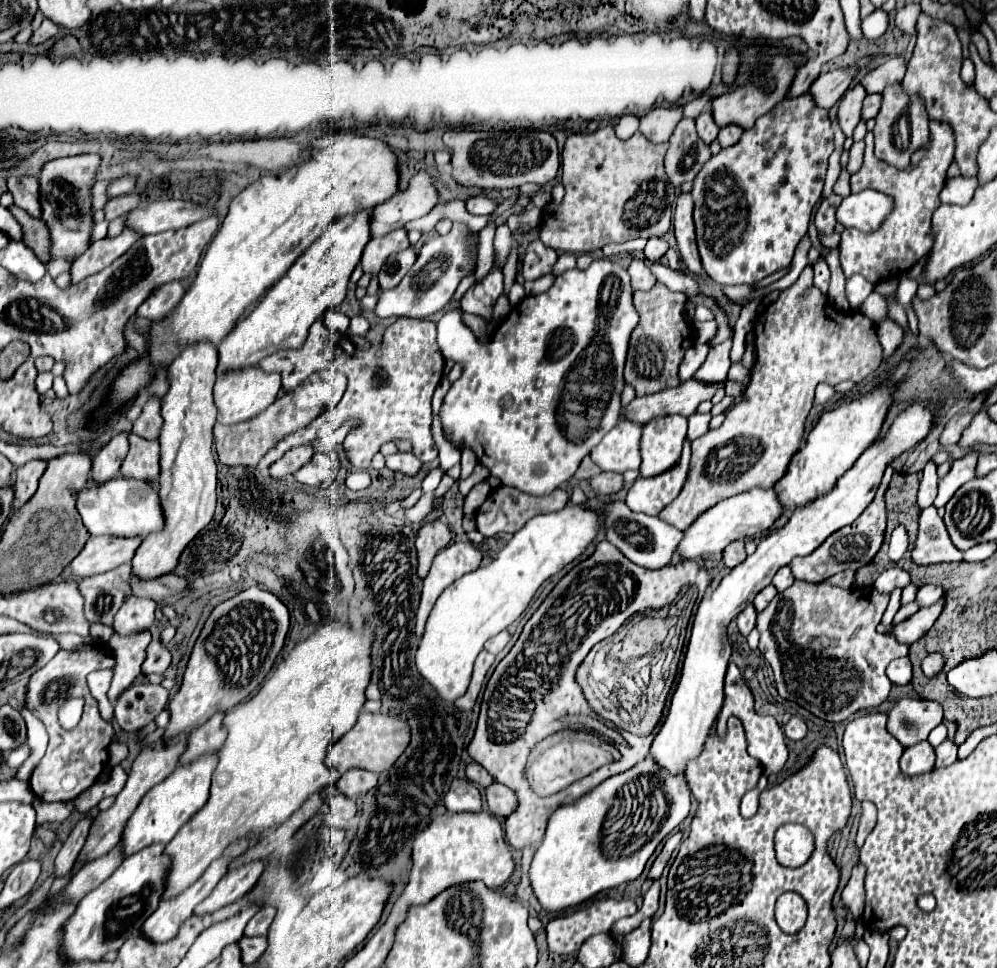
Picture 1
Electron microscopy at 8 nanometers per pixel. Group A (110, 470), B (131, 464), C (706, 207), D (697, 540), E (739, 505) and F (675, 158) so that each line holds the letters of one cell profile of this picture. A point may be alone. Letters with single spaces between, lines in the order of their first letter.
A
B
C
D E
F

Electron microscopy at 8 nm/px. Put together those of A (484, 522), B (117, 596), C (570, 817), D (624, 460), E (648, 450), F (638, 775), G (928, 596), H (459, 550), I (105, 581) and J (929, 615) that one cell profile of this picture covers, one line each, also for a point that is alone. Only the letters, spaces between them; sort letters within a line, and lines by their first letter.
A
B I
C F
D
E
G
H
J

